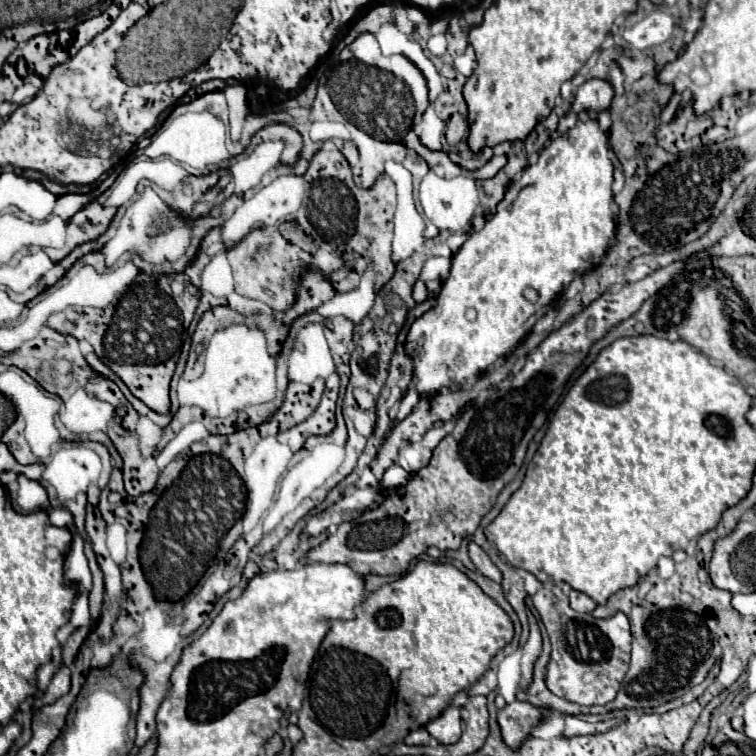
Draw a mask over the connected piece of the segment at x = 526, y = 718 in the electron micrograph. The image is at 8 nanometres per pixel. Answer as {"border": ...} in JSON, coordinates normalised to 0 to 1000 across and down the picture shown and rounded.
{"border":[[[677,929],[659,942],[659,958],[664,963],[667,981],[677,989],[685,989],[701,974],[701,966],[714,955],[717,939],[701,929]]]}

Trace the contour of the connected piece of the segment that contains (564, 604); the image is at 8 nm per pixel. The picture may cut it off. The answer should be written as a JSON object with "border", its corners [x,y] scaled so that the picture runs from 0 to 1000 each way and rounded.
{"border":[[[730,770],[720,772],[717,780],[706,786],[706,802],[714,810],[730,849],[730,873],[722,897],[725,913],[770,934],[810,929],[833,876],[836,841],[831,817],[823,810],[815,810],[810,817],[791,820],[783,812],[759,810],[751,799],[751,788]]]}

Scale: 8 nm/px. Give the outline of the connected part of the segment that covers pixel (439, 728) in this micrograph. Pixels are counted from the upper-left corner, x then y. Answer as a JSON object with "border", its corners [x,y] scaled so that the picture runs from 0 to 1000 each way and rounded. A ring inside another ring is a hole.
{"border":[[[593,934],[579,950],[569,952],[563,960],[566,971],[571,976],[577,976],[582,984],[601,984],[606,981],[608,971],[611,971],[611,950],[608,950],[608,939],[603,934]]]}

